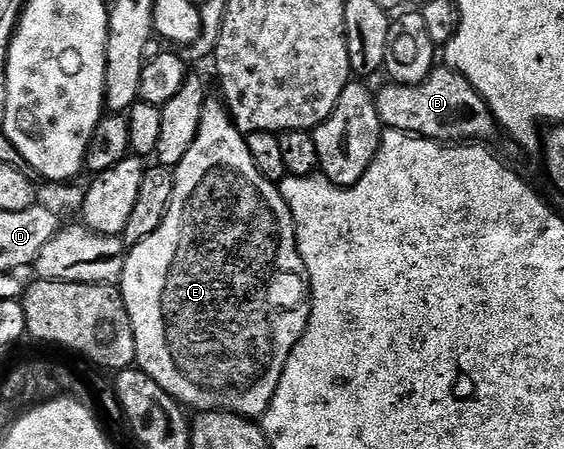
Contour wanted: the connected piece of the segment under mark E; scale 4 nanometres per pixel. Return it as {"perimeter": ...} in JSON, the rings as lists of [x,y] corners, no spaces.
{"perimeter":[[[217,96],[210,97],[203,108],[203,120],[199,122],[199,136],[195,136],[195,144],[191,144],[187,156],[183,156],[181,163],[173,170],[175,192],[171,196],[167,216],[163,216],[163,224],[159,224],[147,240],[128,247],[119,289],[135,332],[136,365],[144,374],[151,376],[151,380],[176,398],[182,407],[194,406],[197,412],[224,410],[227,414],[240,414],[242,418],[257,420],[267,412],[275,396],[275,388],[279,388],[279,380],[287,368],[287,360],[307,328],[313,298],[309,295],[309,275],[305,272],[297,247],[297,225],[293,222],[293,213],[283,200],[278,183],[267,180],[263,172],[255,168],[255,160],[251,160],[245,140],[246,135],[233,122],[224,101]]]}

